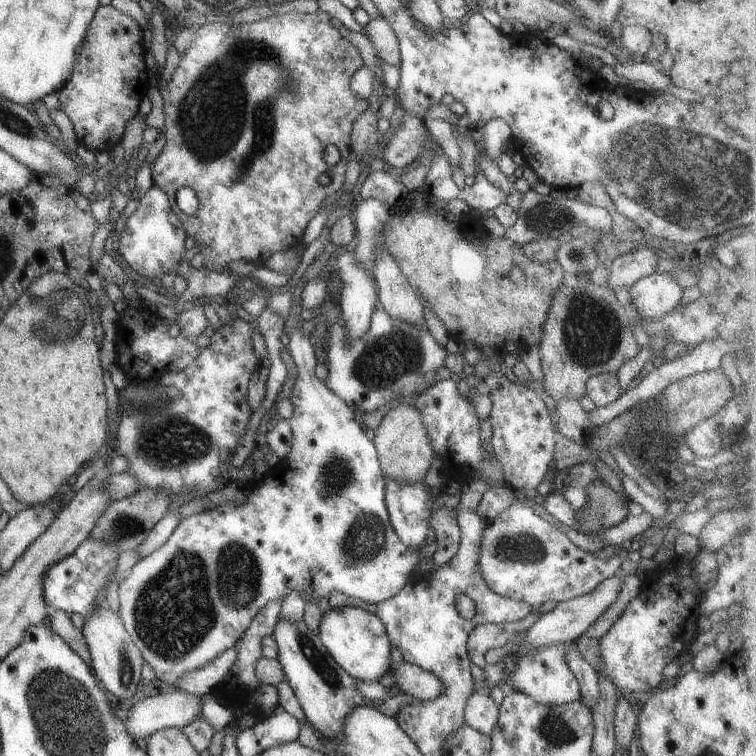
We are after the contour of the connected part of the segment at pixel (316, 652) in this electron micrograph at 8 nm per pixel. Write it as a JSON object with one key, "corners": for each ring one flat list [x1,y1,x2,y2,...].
{"corners":[[278,616,271,636,278,648,277,662,284,672,286,684,292,688,299,706,303,709,304,717,322,737,336,737,345,715,366,701,355,690,354,678,333,660,318,634,302,619,288,621]]}

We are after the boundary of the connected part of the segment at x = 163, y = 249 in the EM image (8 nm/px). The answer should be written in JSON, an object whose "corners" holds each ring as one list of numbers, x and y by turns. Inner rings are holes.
{"corners":[[153,184,140,195,139,205,126,218,117,243,117,253,137,274,160,277,177,266,188,247,188,237,180,218,172,211,167,195]]}

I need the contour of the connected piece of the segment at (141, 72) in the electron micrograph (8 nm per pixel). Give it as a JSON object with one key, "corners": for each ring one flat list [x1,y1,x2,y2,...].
{"corners":[[110,4,99,5,87,25,84,40,76,53,73,68,58,90,59,109,63,110,72,122,76,144,95,154,110,152,119,144,124,124,135,116,139,103,146,95,149,70,145,67,143,58,148,52,143,44,143,35,144,31,133,17,115,10]]}

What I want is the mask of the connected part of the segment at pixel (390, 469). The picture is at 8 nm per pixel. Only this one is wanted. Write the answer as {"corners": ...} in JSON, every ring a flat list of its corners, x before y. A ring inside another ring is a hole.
{"corners":[[402,403,392,406,374,430,372,443,377,451,385,480,393,479,408,483,423,481,425,472,434,458,434,450,421,413,413,405]]}

